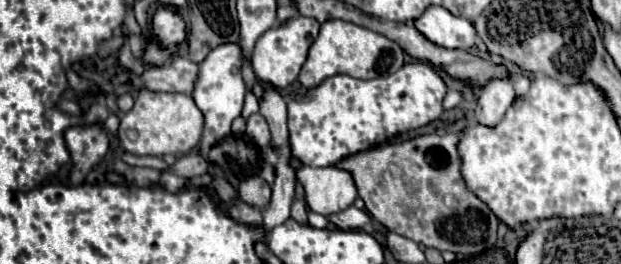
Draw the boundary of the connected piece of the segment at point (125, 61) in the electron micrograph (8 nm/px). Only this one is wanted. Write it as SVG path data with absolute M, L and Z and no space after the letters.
M126 42L121 47L121 50L118 55L118 62L117 65L123 68L130 69L134 71L137 75L141 75L143 71L145 71L145 67L143 64L134 58L132 55L129 44Z

